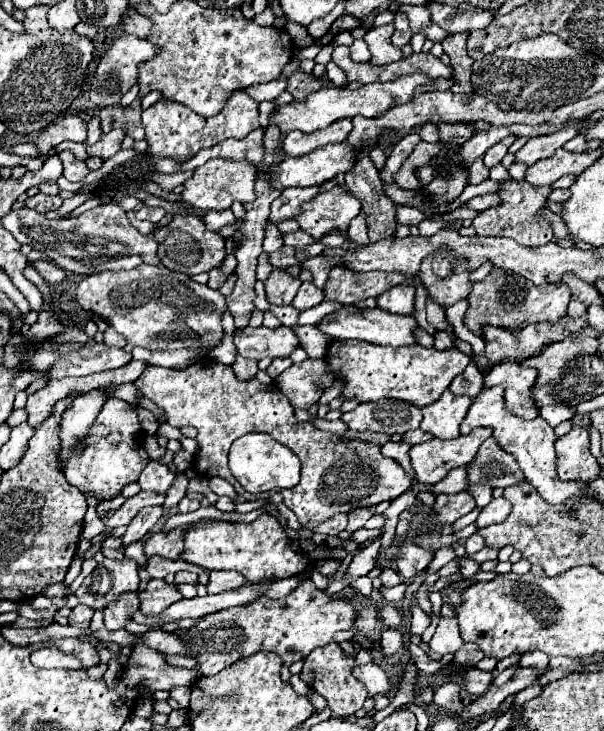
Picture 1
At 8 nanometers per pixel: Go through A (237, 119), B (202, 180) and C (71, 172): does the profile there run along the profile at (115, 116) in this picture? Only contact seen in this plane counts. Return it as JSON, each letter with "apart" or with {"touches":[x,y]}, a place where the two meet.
{"A":{"touches":[142,125]},"B":"apart","C":"apart"}

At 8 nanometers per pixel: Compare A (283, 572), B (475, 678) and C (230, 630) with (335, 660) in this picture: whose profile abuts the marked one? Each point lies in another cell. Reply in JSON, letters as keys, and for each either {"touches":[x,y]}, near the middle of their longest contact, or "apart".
{"A":"apart","B":"apart","C":{"touches":[317,647]}}

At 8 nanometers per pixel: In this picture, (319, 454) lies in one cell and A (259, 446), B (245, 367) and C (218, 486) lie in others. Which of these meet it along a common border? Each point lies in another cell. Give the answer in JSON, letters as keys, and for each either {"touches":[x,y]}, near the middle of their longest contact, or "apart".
{"A":{"touches":[279,443]},"B":{"touches":[237,377]},"C":{"touches":[227,481]}}

